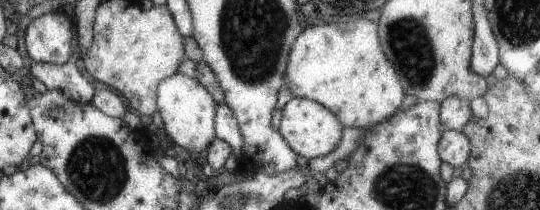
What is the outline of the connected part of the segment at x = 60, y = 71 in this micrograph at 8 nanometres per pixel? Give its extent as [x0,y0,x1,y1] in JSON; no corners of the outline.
[22,45,95,104]

